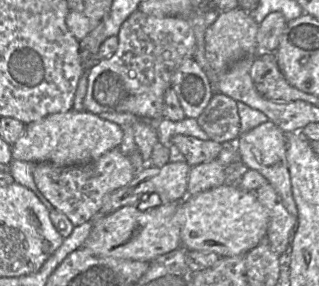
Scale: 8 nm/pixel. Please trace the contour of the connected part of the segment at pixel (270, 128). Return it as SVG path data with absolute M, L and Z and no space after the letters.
M269 120L246 133L241 133L237 138L237 151L241 162L244 163L247 168L258 171L271 185L274 186L285 208L292 215L292 217L295 218L295 225L289 235L287 249L281 256L279 256L281 257L281 261L286 263L286 265L290 268L292 241L297 227L296 219L298 209L292 195L290 173L286 156L286 133Z

